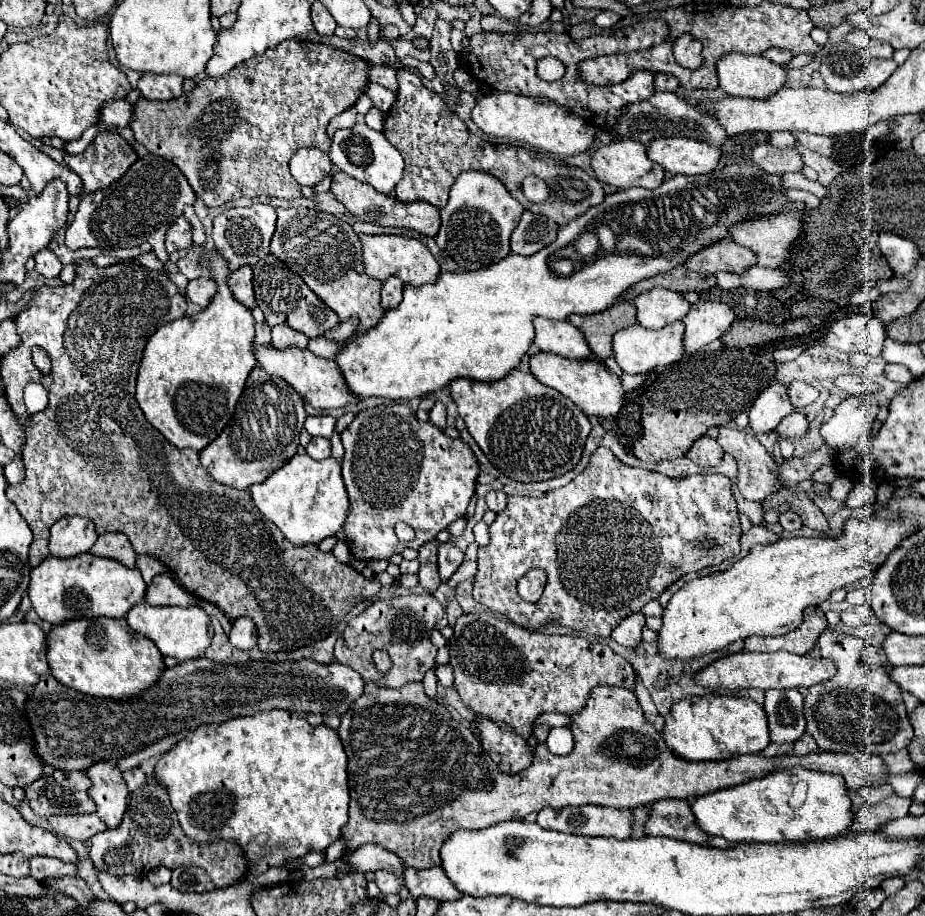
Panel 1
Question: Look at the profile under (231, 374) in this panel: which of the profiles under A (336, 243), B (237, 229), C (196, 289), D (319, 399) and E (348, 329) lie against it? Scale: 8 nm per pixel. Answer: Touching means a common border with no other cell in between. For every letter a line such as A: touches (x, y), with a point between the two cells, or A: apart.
A: apart
B: touches (225, 259)
C: touches (213, 294)
D: touches (253, 354)
E: apart

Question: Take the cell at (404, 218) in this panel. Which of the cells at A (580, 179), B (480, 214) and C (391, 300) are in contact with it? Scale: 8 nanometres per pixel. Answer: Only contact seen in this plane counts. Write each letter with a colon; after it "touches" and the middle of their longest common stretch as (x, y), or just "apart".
A: touches (418, 200)
B: touches (440, 223)
C: apart

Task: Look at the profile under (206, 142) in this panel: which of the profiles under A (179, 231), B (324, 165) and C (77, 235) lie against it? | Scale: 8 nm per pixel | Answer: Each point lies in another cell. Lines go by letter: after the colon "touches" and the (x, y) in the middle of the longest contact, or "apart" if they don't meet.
A: apart
B: touches (294, 154)
C: touches (178, 168)

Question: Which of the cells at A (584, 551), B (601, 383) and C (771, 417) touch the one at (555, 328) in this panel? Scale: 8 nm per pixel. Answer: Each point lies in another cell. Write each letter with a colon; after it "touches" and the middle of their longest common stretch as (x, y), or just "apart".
A: apart
B: touches (565, 356)
C: apart

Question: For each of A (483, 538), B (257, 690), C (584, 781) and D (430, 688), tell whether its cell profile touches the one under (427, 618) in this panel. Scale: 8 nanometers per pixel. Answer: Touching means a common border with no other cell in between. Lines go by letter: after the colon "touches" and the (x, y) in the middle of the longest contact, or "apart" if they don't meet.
A: apart
B: touches (353, 669)
C: touches (391, 686)
D: touches (425, 672)

